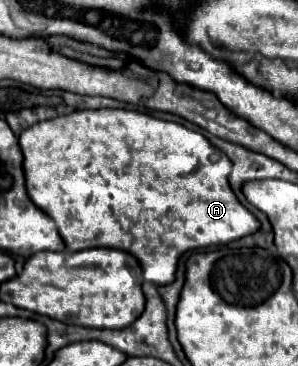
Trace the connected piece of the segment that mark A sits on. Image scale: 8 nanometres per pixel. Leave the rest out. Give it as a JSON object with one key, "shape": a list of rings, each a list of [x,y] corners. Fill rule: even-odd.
{"shape":[[[105,108],[105,110],[77,110],[77,112],[71,112],[67,116],[57,116],[57,118],[43,120],[43,122],[37,122],[37,124],[29,126],[27,130],[21,132],[19,144],[21,144],[21,150],[23,150],[23,170],[25,170],[25,178],[27,178],[29,198],[55,220],[55,224],[59,228],[59,234],[65,240],[67,248],[69,250],[87,250],[87,248],[107,246],[107,248],[131,252],[141,262],[143,276],[145,276],[147,282],[153,282],[153,284],[159,284],[159,286],[171,284],[175,280],[177,260],[183,252],[193,250],[193,248],[229,244],[229,242],[239,240],[243,236],[249,236],[249,234],[253,234],[261,228],[259,220],[245,206],[241,206],[235,192],[229,188],[229,172],[231,172],[233,164],[225,156],[225,152],[211,146],[209,140],[203,134],[193,132],[193,130],[181,126],[181,124],[159,120],[159,118],[153,118],[149,114],[135,112],[135,110],[109,110],[109,108]]]}

